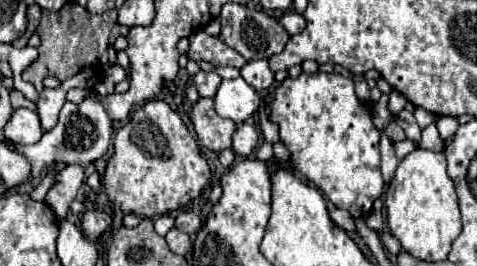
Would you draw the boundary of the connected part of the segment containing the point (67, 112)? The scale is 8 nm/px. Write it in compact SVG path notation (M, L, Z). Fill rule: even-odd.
M96 94L88 96L80 106L78 106L78 114L74 116L74 104L66 102L60 110L60 120L58 124L44 132L42 138L36 144L30 146L22 146L22 154L26 156L26 160L32 166L32 174L34 174L34 184L38 184L38 174L44 166L56 164L56 162L64 162L64 164L80 164L82 168L88 168L94 160L102 158L110 146L110 138L112 138L112 120L108 118L104 106L96 100Z

